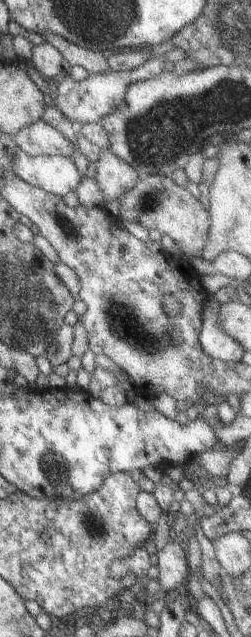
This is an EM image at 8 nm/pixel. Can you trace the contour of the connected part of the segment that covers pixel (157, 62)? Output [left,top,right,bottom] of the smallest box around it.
[53,55,165,124]

